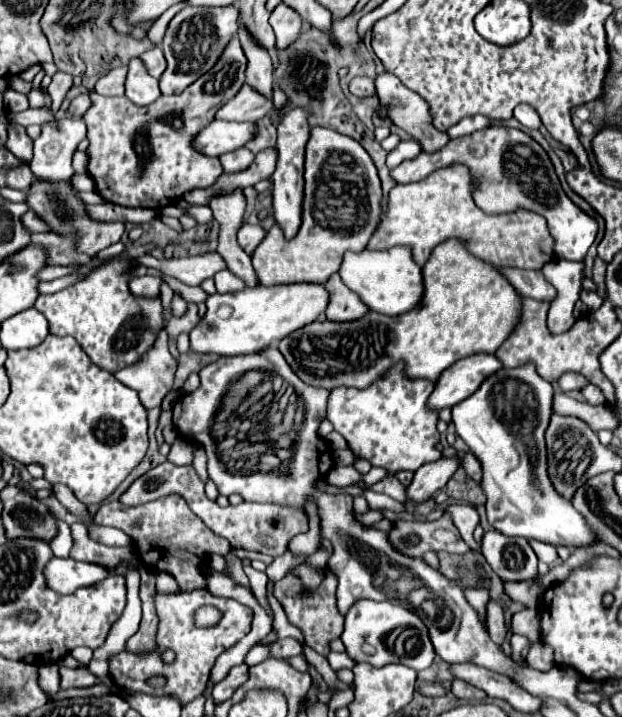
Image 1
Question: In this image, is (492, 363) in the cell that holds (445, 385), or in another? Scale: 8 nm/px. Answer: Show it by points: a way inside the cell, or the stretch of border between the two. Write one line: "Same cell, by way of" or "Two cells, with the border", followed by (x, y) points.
Same cell, by way of (453, 381)

